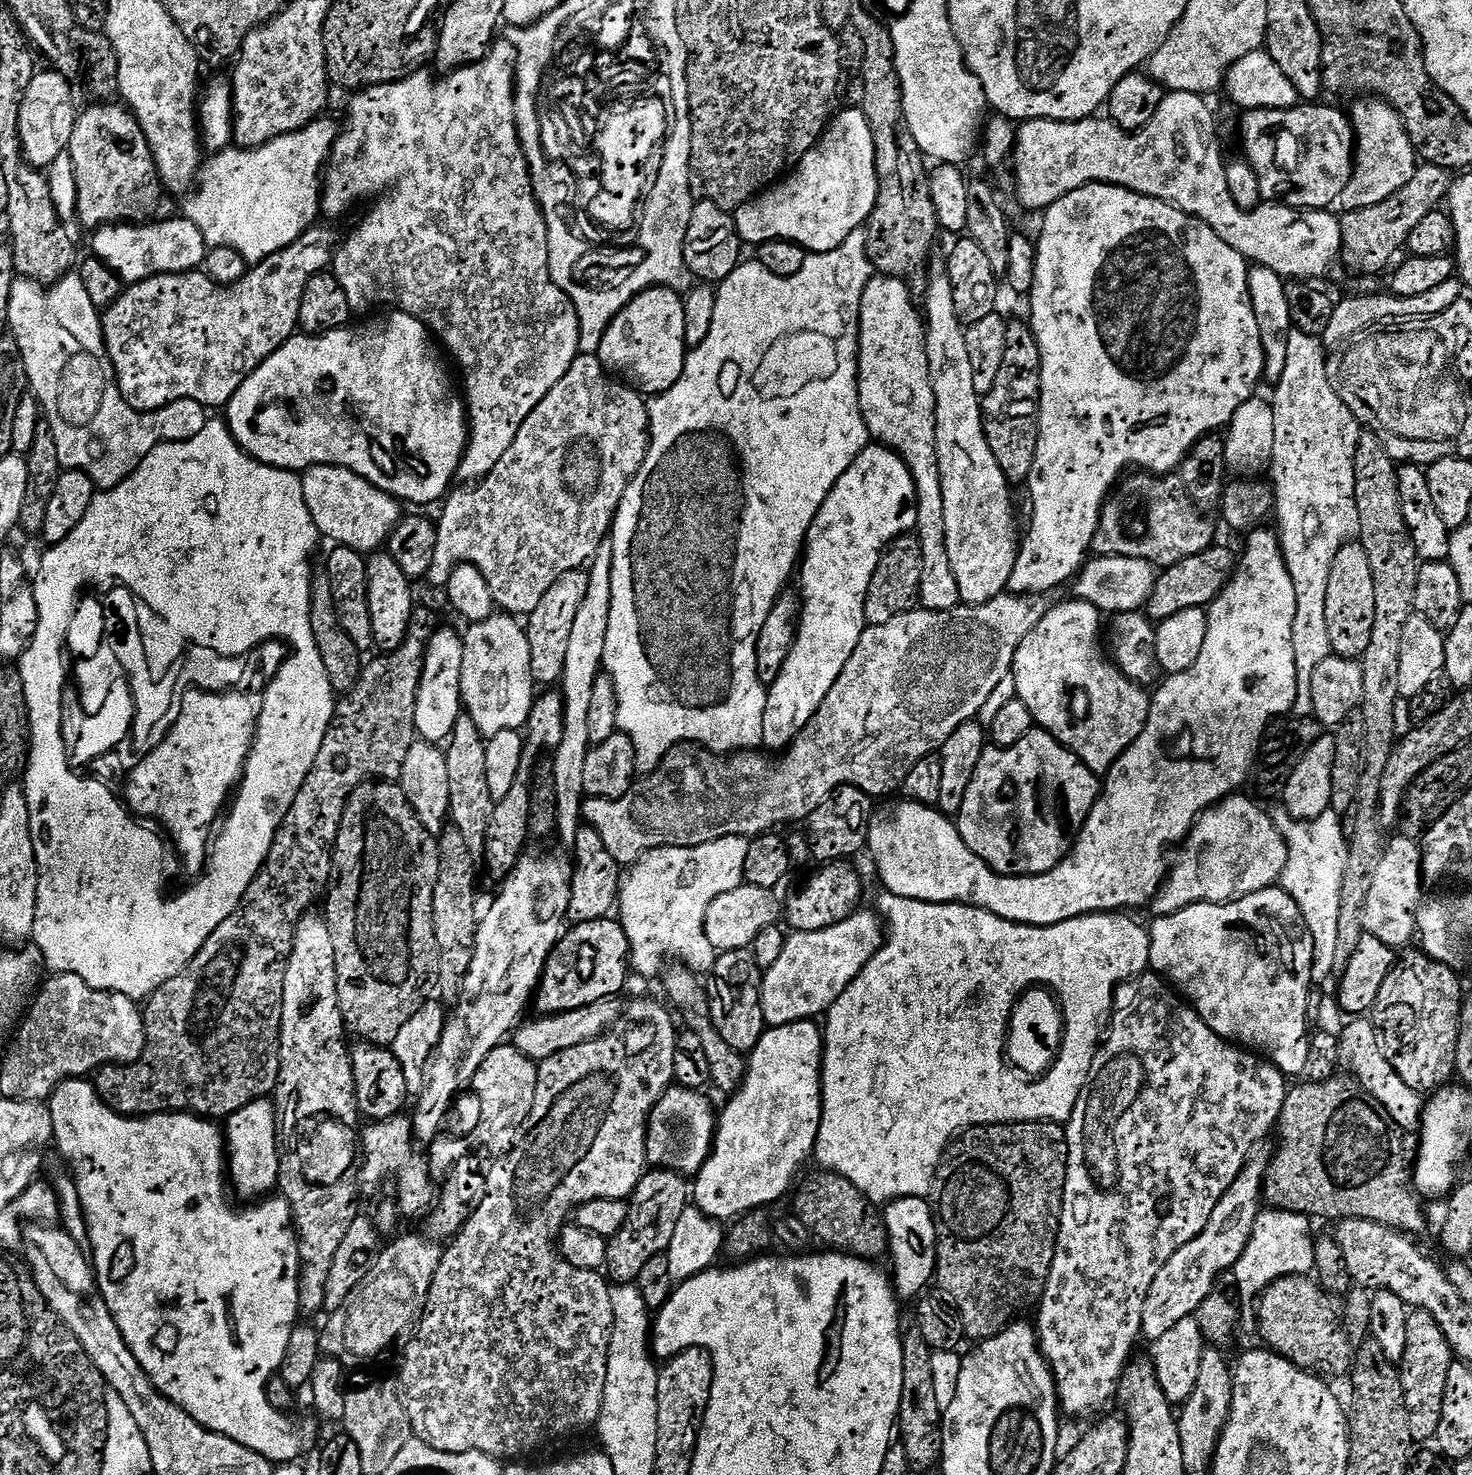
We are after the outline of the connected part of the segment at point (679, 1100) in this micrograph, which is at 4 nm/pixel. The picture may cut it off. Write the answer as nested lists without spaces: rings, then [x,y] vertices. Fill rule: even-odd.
[[[673,1086],[652,1107],[644,1137],[644,1155],[652,1168],[669,1168],[672,1172],[678,1172],[685,1178],[695,1177],[696,1173],[700,1171],[706,1158],[712,1154],[712,1141],[716,1138],[718,1123],[717,1109],[715,1107],[712,1109],[711,1102],[704,1095],[703,1091],[694,1088]]]

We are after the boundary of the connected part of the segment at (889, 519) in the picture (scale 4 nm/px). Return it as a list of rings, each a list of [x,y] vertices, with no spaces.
[[[875,442],[869,443],[862,454],[854,458],[850,470],[838,478],[834,490],[830,490],[826,502],[822,502],[808,537],[804,539],[802,559],[798,564],[798,595],[802,611],[796,626],[796,638],[785,664],[767,689],[768,701],[762,718],[762,744],[765,749],[787,749],[792,739],[814,718],[826,694],[830,694],[830,686],[838,682],[838,674],[842,674],[846,662],[850,662],[850,654],[854,654],[854,646],[858,646],[866,627],[866,594],[870,590],[870,578],[874,578],[874,570],[878,570],[880,555],[893,540],[911,533],[916,527],[917,518],[916,487],[906,462],[891,448]]]

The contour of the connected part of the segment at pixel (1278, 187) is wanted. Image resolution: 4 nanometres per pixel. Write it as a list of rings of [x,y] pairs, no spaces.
[[[1300,102],[1292,108],[1250,109],[1242,116],[1243,155],[1258,174],[1265,201],[1298,209],[1327,209],[1343,197],[1354,163],[1354,133],[1345,113],[1327,108],[1324,102]]]

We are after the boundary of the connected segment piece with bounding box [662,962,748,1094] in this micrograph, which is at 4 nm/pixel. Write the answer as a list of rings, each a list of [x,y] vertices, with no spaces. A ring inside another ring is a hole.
[[[672,962],[665,967],[662,973],[664,980],[664,992],[668,995],[667,1003],[678,1013],[679,1019],[684,1019],[683,1027],[689,1032],[693,1032],[702,1042],[702,1051],[710,1061],[711,1087],[721,1088],[725,1094],[731,1094],[739,1088],[744,1080],[744,1075],[748,1072],[748,1062],[745,1053],[734,1050],[734,1046],[729,1046],[722,1039],[722,1034],[714,1026],[714,1018],[710,1014],[710,1002],[708,1001],[708,990],[705,981],[701,979],[692,969],[685,964]],[[701,980],[701,981],[700,981]],[[672,1004],[673,1005],[672,1005]],[[676,1008],[677,1009],[676,1009]]]

